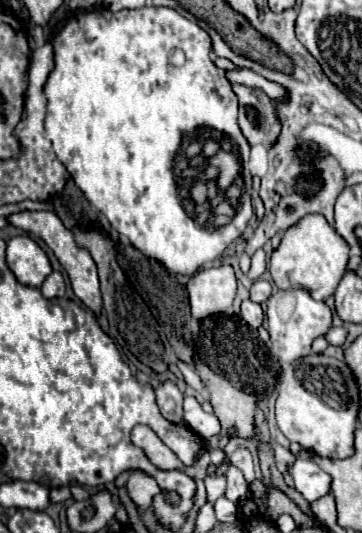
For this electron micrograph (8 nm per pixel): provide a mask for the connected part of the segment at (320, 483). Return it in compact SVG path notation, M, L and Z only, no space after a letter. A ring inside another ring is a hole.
M296 458L296 462L290 468L290 474L294 480L294 488L308 502L314 502L330 492L330 476L324 470L320 470L320 466L312 460Z

